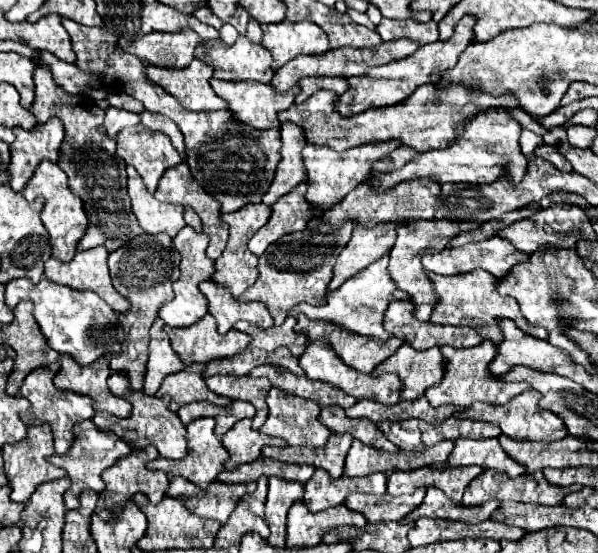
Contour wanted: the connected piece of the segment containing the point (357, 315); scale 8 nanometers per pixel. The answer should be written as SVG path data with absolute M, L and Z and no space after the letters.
M381 256L377 262L373 262L369 268L365 268L363 272L355 274L353 278L349 278L341 288L337 288L335 292L329 292L327 302L323 306L309 306L309 304L299 304L295 306L289 316L297 316L297 314L307 314L313 320L327 320L333 322L337 326L349 328L357 334L363 336L371 336L371 338L379 338L379 340L389 340L391 332L387 332L383 328L383 314L385 308L393 302L393 300L409 300L407 292L401 292L393 280L389 280L389 256Z

